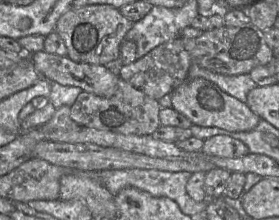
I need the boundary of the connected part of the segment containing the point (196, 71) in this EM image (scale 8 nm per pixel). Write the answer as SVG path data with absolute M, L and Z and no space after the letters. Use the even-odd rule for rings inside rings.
M192 65L188 72L188 79L204 78L215 85L230 96L246 103L247 94L250 90L258 85L250 78L249 74L240 75L221 75L210 70Z

